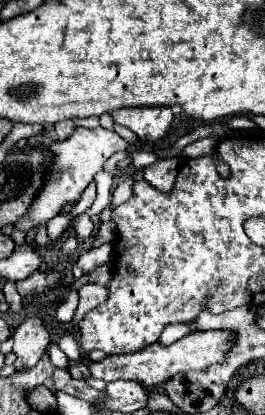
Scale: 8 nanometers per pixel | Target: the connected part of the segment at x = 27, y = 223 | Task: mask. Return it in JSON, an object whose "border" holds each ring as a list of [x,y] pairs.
{"border":[[[76,127],[72,131],[72,135],[64,141],[56,141],[50,147],[46,147],[46,151],[52,153],[52,163],[50,163],[50,171],[48,177],[44,179],[42,189],[36,193],[28,213],[24,217],[20,217],[16,221],[16,229],[18,231],[36,231],[38,227],[46,227],[48,219],[60,215],[62,207],[68,203],[78,203],[84,189],[94,181],[94,175],[98,171],[104,169],[104,163],[118,151],[128,149],[128,143],[114,131],[108,131],[104,127],[98,129],[82,129]]]}

